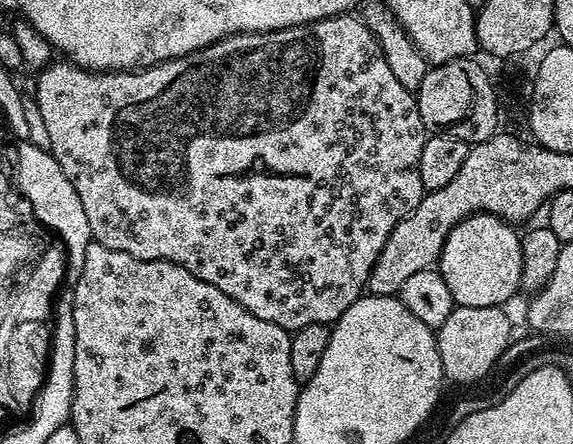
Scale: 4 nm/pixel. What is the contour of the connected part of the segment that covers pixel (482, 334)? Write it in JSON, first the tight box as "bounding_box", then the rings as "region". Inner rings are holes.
{"bounding_box":[435,306,512,382],"region":[[[457,306],[446,316],[446,324],[435,331],[438,356],[442,360],[445,379],[452,382],[476,382],[496,366],[496,361],[508,350],[512,338],[512,322],[507,309],[499,306],[470,308]]]}

